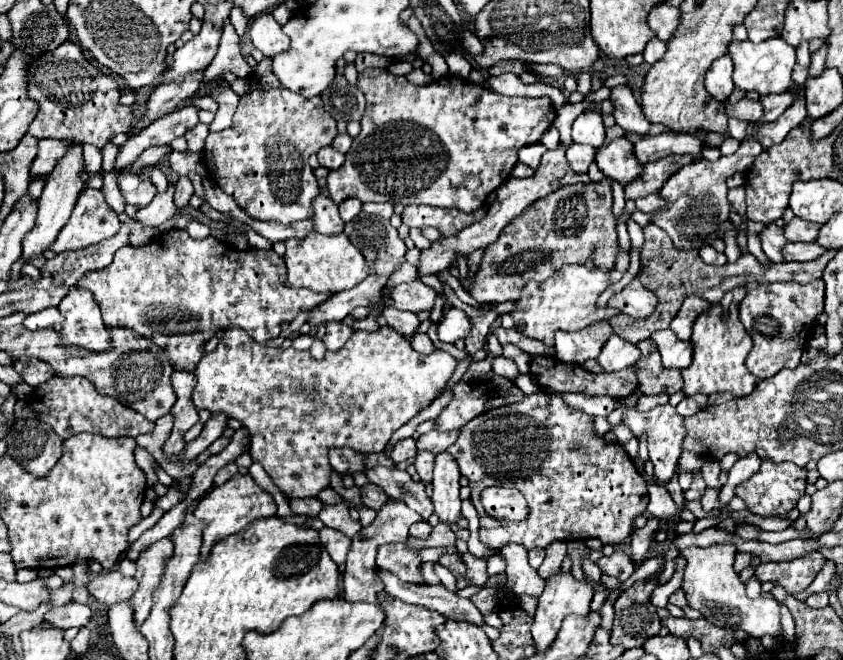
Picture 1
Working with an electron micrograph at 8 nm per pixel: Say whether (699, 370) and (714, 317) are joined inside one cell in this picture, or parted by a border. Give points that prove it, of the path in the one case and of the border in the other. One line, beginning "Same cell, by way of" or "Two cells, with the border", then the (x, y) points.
Same cell, by way of (706, 344)

